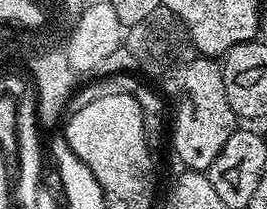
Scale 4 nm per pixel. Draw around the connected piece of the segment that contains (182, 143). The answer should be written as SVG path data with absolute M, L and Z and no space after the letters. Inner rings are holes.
M194 56L180 78L181 102L177 105L177 114L171 117L171 133L173 129L173 149L179 160L189 171L207 171L211 163L215 163L215 155L223 148L223 143L231 139L234 129L238 128L239 118L231 111L231 103L227 103L227 90L223 87L223 75L220 64L214 58Z

